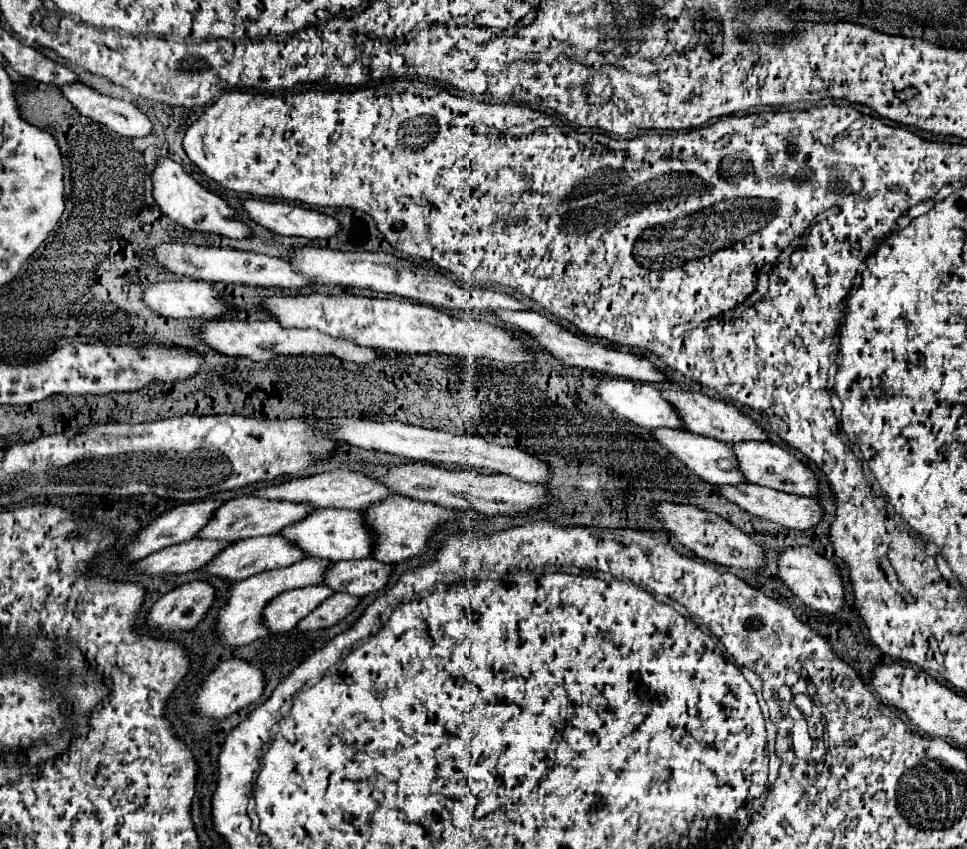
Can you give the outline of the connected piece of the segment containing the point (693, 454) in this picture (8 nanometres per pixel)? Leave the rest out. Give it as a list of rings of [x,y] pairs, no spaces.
[[[657,427],[657,429],[651,431],[651,435],[655,437],[655,441],[659,445],[663,445],[671,455],[675,455],[681,463],[685,463],[689,467],[689,471],[693,471],[703,481],[713,483],[713,485],[743,483],[743,477],[739,477],[735,457],[731,457],[731,451],[727,449],[727,443],[721,443],[717,439],[709,439],[709,437],[703,437],[703,435],[697,435],[697,433],[689,433],[685,429],[669,429],[669,427],[667,429]]]

